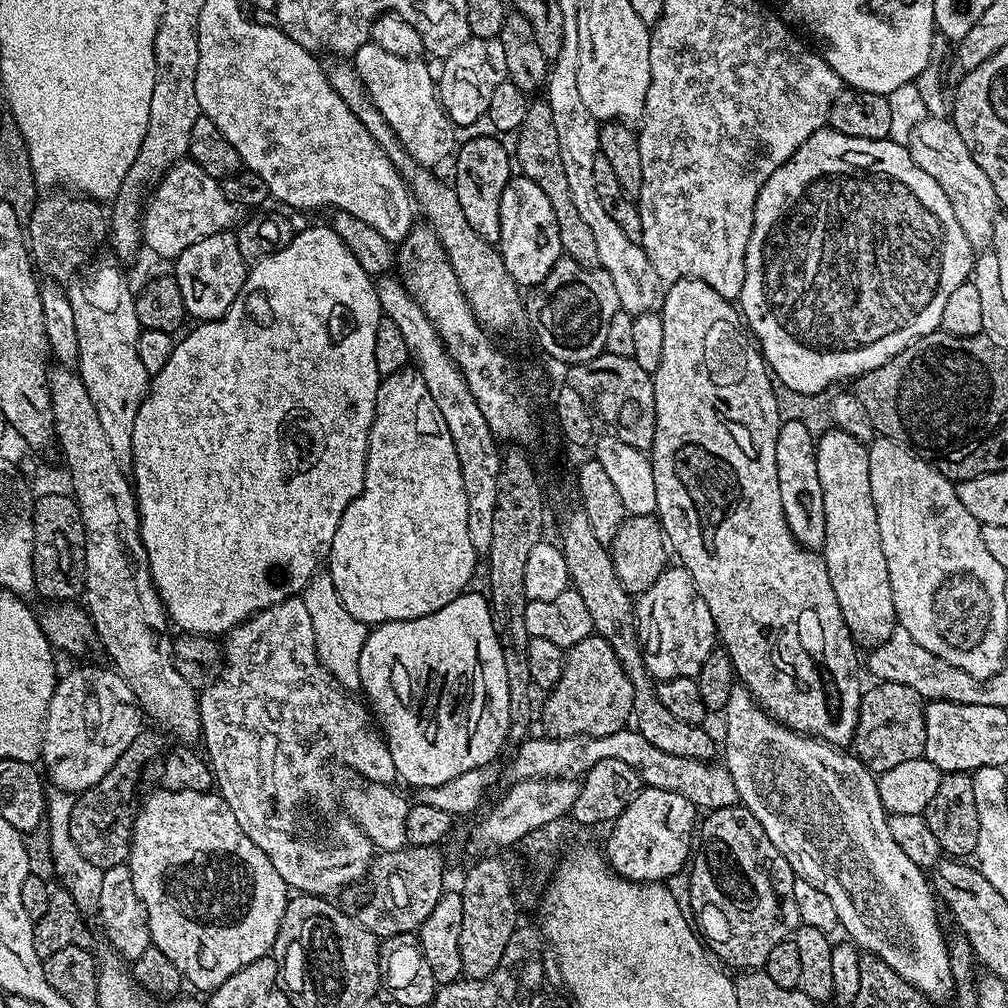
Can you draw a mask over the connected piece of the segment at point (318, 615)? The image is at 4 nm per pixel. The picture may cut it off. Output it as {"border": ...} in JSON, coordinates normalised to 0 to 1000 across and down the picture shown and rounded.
{"border":[[[314,569],[304,584],[304,594],[308,605],[308,617],[313,619],[313,648],[323,661],[323,665],[342,685],[353,685],[357,681],[355,669],[355,653],[359,649],[359,641],[363,637],[366,620],[355,617],[339,601],[335,589],[329,586],[329,575],[323,569]]]}

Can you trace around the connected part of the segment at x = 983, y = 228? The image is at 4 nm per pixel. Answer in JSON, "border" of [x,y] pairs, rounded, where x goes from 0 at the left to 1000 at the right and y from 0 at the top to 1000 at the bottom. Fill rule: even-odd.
{"border":[[[922,113],[918,119],[911,121],[911,125],[907,125],[899,146],[909,164],[919,169],[919,173],[923,173],[923,177],[935,185],[935,192],[942,196],[942,204],[946,204],[946,216],[950,216],[950,224],[954,224],[954,232],[958,232],[965,247],[979,247],[984,241],[990,217],[988,189],[982,177],[978,177],[978,169],[966,161],[958,141],[954,141],[954,133],[950,133],[943,118],[937,116],[936,119],[929,113]]]}

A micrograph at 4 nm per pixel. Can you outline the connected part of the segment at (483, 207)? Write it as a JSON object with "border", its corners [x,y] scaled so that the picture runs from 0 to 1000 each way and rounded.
{"border":[[[491,134],[472,135],[455,144],[450,151],[452,159],[452,179],[450,186],[454,192],[454,200],[458,204],[458,212],[462,212],[462,220],[470,232],[474,232],[483,242],[495,243],[498,228],[498,188],[502,188],[502,181],[510,174],[510,159],[500,148],[500,143]]]}

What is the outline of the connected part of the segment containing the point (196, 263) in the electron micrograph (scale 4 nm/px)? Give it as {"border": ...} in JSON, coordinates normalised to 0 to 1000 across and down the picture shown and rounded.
{"border":[[[230,228],[208,232],[208,236],[192,240],[175,255],[173,265],[173,275],[181,290],[184,308],[194,319],[215,317],[217,313],[222,313],[232,296],[236,296],[247,267],[240,256],[240,248],[236,248],[234,232]]]}

